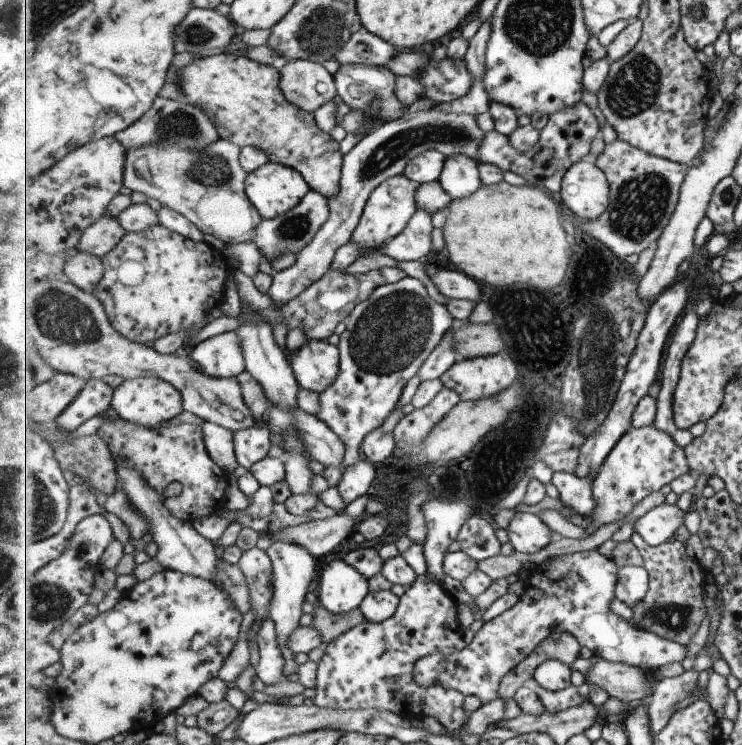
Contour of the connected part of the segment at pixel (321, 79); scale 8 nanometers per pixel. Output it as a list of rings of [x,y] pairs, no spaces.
[[[293,59],[285,61],[280,72],[286,99],[305,112],[314,114],[338,94],[334,75],[321,63]]]

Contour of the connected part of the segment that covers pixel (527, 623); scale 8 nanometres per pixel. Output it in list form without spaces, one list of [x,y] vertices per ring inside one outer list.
[[[580,551],[568,555],[553,557],[547,565],[541,566],[533,572],[533,576],[525,581],[525,592],[519,602],[506,613],[496,616],[475,633],[473,640],[462,650],[450,655],[433,653],[423,657],[416,665],[414,679],[417,684],[431,686],[437,683],[448,689],[460,690],[465,696],[476,696],[481,704],[487,704],[496,698],[501,698],[499,687],[501,681],[516,666],[525,661],[541,642],[547,641],[555,628],[574,634],[579,642],[591,649],[599,656],[612,663],[625,663],[634,667],[643,667],[647,671],[655,671],[671,662],[683,662],[689,656],[687,645],[666,639],[653,632],[647,632],[631,626],[613,610],[611,600],[616,598],[616,584],[618,581],[619,566],[613,557],[607,558],[601,552]]]

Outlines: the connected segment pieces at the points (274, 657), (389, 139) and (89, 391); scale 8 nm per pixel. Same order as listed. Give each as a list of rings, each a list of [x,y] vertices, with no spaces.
[[[271,617],[260,622],[257,640],[261,655],[257,676],[265,685],[275,684],[285,678],[284,659],[278,645],[276,624]]]
[[[430,108],[427,111],[406,114],[365,135],[359,144],[344,156],[341,191],[330,198],[330,217],[327,222],[315,238],[298,252],[297,262],[291,268],[273,274],[274,283],[269,292],[270,311],[297,298],[306,288],[321,280],[331,270],[337,250],[352,240],[367,201],[380,184],[403,175],[409,161],[422,152],[433,149],[442,152],[446,157],[465,153],[481,164],[478,154],[480,142],[485,135],[486,132],[483,132],[477,124],[476,116],[467,113],[449,113],[443,108]]]
[[[90,379],[69,408],[56,420],[63,432],[73,432],[87,420],[112,407],[114,389],[103,380]]]

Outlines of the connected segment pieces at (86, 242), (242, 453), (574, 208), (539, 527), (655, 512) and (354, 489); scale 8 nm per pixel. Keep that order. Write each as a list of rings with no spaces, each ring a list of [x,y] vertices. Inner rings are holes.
[[[102,216],[97,223],[86,230],[86,234],[78,244],[78,250],[89,251],[103,258],[121,242],[127,233],[117,217]]]
[[[261,426],[234,431],[235,450],[241,466],[252,469],[257,461],[267,457],[271,450],[269,429],[269,426]]]
[[[592,158],[573,164],[566,171],[559,195],[572,215],[581,221],[599,218],[610,206],[610,181]]]
[[[520,513],[507,528],[511,546],[519,553],[534,555],[547,548],[558,537],[540,514]]]
[[[663,502],[635,522],[636,532],[651,546],[662,545],[673,540],[681,526],[686,526],[686,514],[676,503]]]
[[[364,456],[356,465],[345,468],[343,480],[337,488],[347,506],[368,494],[378,473],[379,468]]]

